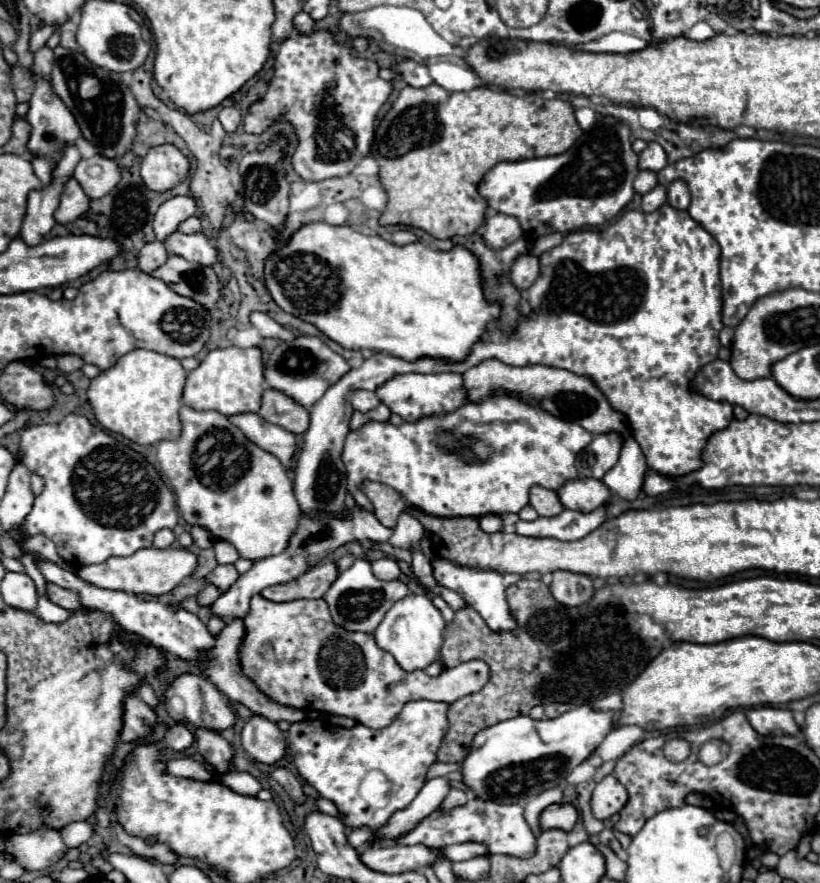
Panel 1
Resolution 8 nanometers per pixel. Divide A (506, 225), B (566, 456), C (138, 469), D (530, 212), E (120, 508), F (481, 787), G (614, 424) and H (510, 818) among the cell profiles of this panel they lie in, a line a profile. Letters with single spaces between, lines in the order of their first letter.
A
B
C E
D
F
G
H

